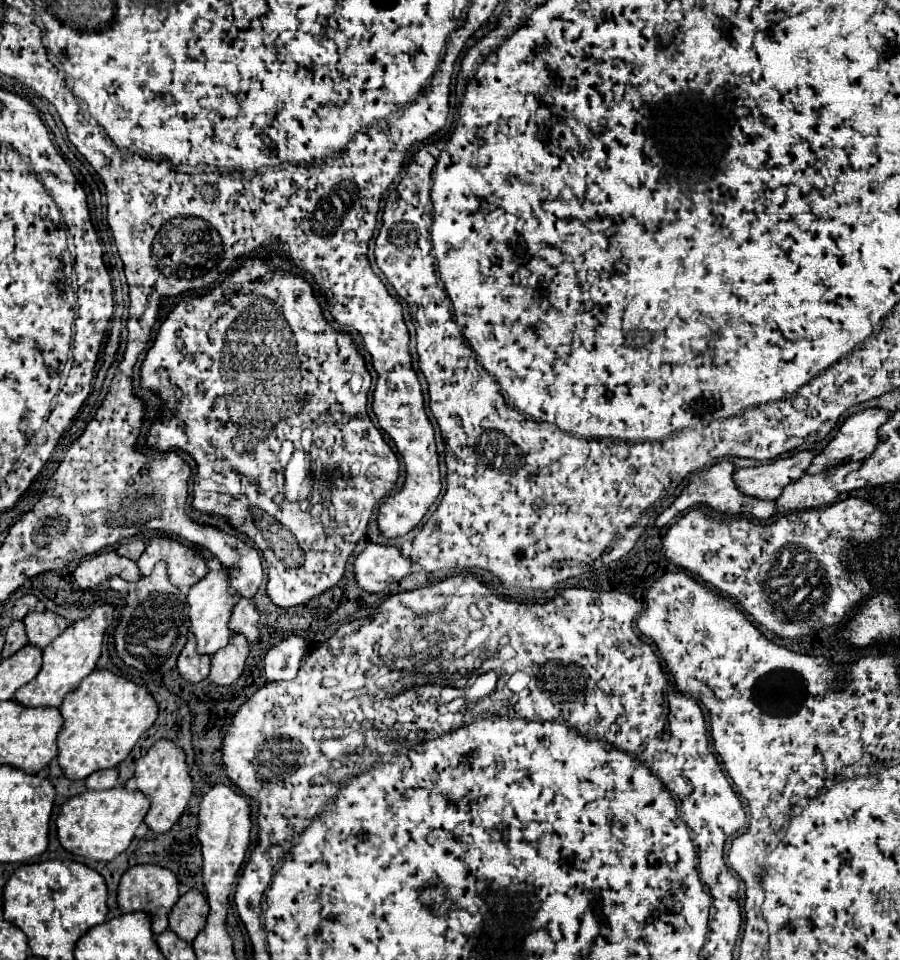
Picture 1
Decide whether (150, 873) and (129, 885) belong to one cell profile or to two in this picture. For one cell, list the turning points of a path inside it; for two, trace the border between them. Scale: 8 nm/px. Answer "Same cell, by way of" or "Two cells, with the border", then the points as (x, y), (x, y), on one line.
Same cell, by way of (142, 884)

